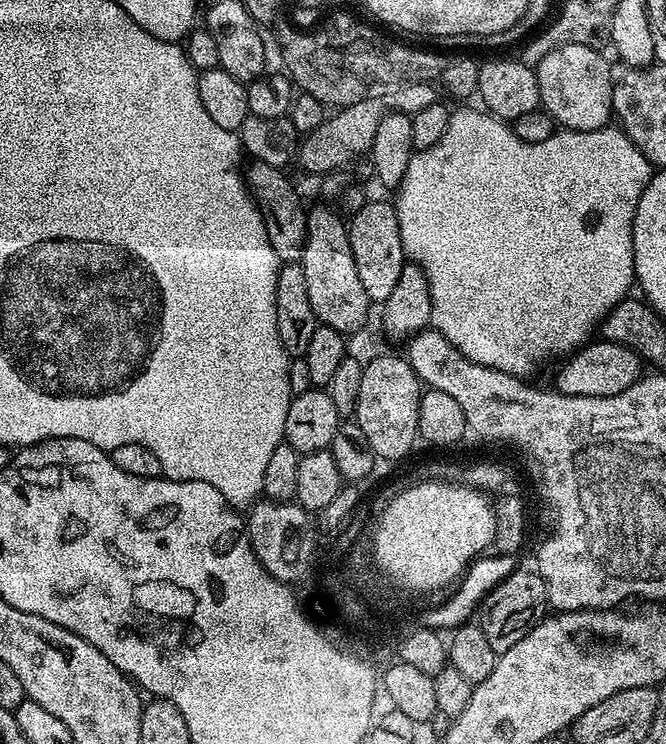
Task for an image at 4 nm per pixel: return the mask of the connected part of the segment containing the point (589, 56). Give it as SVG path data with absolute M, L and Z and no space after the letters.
M562 44L550 50L535 66L538 94L543 111L549 112L561 129L589 132L609 127L613 119L612 85L614 71L600 48Z

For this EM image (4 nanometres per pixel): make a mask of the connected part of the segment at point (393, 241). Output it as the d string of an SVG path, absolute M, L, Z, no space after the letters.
M369 199L362 210L351 213L347 225L350 250L354 250L354 266L358 266L358 279L362 281L369 301L383 302L390 298L394 286L398 286L398 278L406 263L396 205L389 201L387 204L384 200Z

